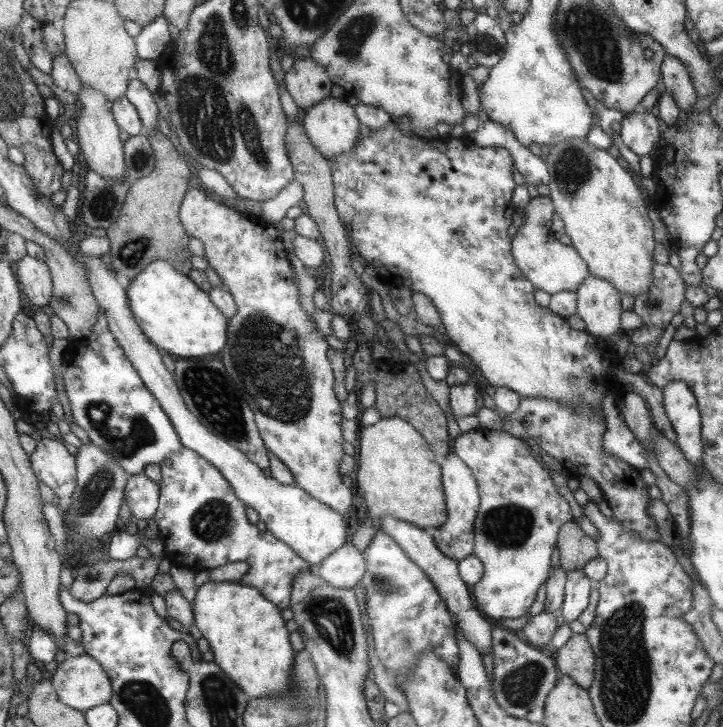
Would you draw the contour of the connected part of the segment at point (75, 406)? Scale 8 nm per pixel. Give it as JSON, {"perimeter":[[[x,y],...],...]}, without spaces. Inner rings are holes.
{"perimeter":[[[99,307],[98,312],[98,320],[88,337],[69,339],[67,350],[63,355],[66,360],[63,374],[64,390],[76,424],[88,433],[91,442],[103,447],[108,454],[112,454],[115,462],[123,467],[128,475],[141,474],[149,465],[162,465],[162,462],[167,461],[172,454],[180,453],[184,447],[183,441],[175,426],[172,425],[167,411],[160,406],[159,399],[146,388],[139,371],[132,366],[127,355],[124,354],[123,347],[110,332],[104,308]]]}

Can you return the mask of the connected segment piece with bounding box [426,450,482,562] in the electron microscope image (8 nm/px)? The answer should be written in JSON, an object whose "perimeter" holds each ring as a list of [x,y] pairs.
{"perimeter":[[[454,450],[444,458],[443,482],[447,500],[447,521],[439,528],[428,528],[426,531],[428,535],[434,536],[435,543],[445,555],[460,562],[475,552],[474,520],[479,516],[478,508],[482,505],[482,496],[478,496],[479,485],[471,467],[468,467]]]}

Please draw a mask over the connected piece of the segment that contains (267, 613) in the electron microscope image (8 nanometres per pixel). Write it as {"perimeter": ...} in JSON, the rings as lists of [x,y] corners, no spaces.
{"perimeter":[[[208,580],[197,589],[195,596],[195,624],[209,642],[215,656],[213,662],[247,692],[250,700],[290,694],[294,650],[278,607],[256,587],[239,582]]]}

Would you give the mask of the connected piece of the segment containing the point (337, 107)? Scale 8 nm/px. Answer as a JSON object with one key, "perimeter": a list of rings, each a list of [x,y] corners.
{"perimeter":[[[326,97],[320,101],[319,104],[312,106],[312,108],[303,112],[301,124],[304,126],[306,135],[311,143],[329,160],[332,157],[338,157],[342,153],[355,148],[359,142],[360,124],[359,118],[356,118],[354,108],[350,104],[346,104],[346,100],[338,100],[335,97]]]}

